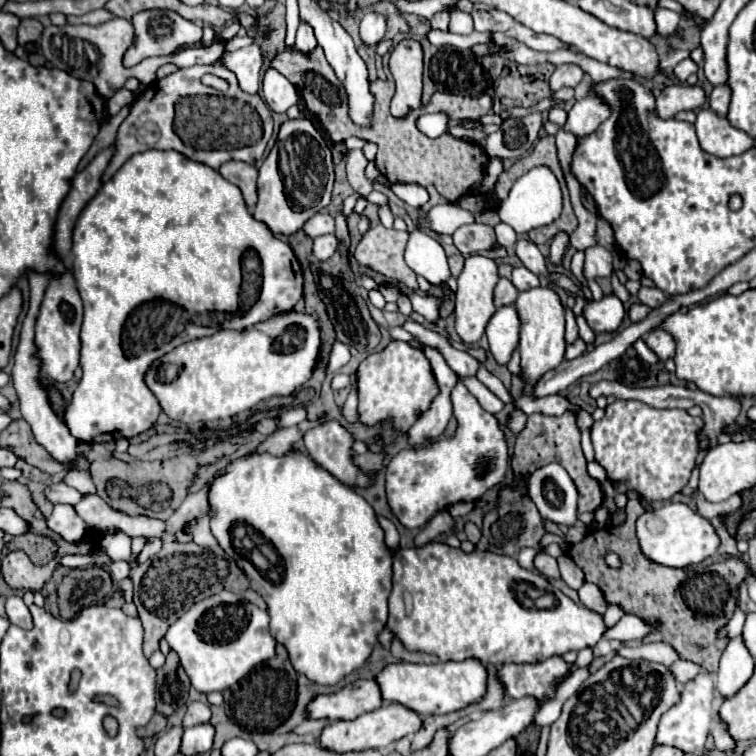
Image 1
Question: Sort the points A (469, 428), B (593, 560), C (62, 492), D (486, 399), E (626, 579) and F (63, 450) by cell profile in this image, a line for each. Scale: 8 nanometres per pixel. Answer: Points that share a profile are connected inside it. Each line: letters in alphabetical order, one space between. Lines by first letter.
A
B E
C
D
F

